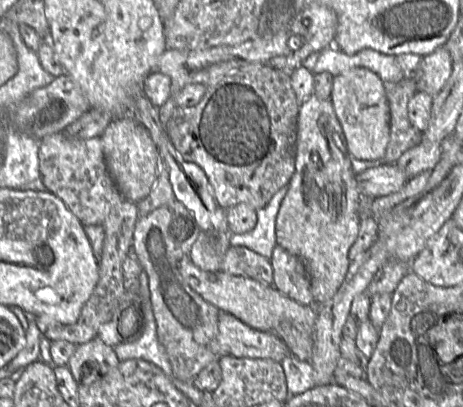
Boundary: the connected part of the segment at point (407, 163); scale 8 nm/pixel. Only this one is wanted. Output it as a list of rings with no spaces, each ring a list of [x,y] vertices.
[[[421,142],[405,151],[396,161],[396,166],[409,178],[432,169],[440,160],[441,143]]]

